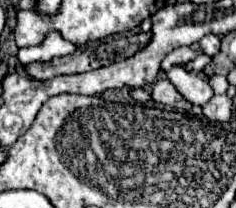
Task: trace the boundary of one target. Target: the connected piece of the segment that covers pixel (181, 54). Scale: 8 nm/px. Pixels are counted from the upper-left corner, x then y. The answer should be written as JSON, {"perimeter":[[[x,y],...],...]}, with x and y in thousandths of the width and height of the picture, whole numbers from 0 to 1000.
{"perimeter":[[[750,226],[699,264],[699,284],[682,293],[682,341],[716,341],[742,313],[792,313],[801,293],[818,293],[818,274],[835,274],[835,255],[809,226]]]}

